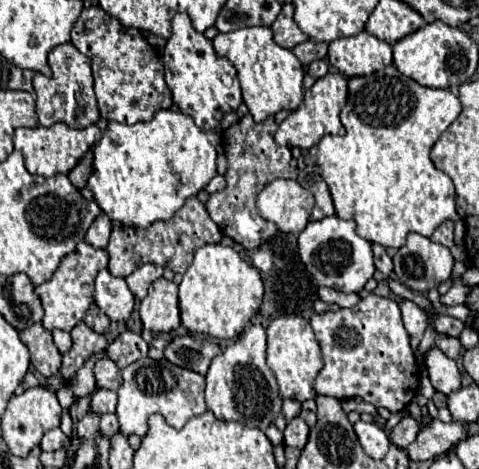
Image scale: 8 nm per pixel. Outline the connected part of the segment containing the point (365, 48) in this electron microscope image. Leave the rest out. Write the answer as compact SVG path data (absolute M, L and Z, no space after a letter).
M364 30L364 32L356 34L356 36L338 38L338 40L330 42L328 60L330 60L332 66L336 66L346 76L370 76L372 72L384 70L386 66L392 64L392 46Z

